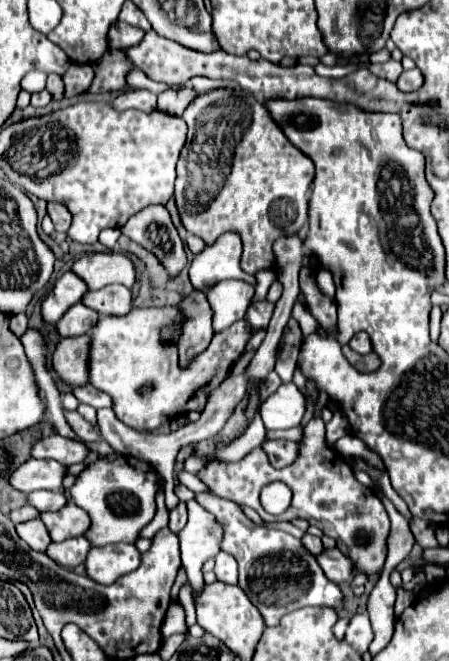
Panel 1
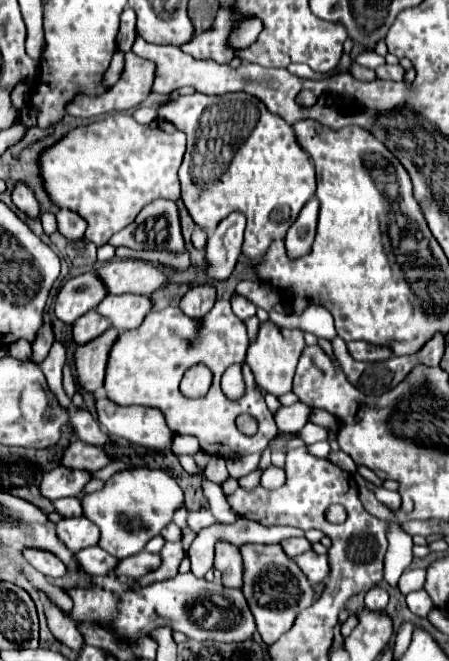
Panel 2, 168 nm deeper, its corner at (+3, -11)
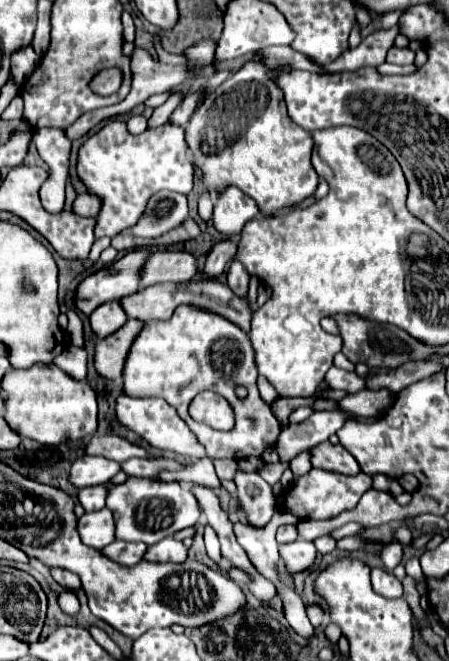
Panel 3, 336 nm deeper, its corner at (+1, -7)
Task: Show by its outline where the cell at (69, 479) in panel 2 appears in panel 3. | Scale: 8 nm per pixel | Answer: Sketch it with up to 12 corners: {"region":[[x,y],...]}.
{"region":[[83,455],[73,463],[75,487],[105,485],[121,465]]}

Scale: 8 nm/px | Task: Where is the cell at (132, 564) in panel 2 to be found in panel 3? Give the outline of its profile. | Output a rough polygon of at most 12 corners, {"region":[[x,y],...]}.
{"region":[[165,537],[145,553],[147,561],[183,563],[187,547]]}

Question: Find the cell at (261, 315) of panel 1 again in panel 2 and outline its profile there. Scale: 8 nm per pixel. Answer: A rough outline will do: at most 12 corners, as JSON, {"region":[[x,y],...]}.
{"region":[[233,297],[233,313],[241,321],[251,319],[257,311],[245,297]]}

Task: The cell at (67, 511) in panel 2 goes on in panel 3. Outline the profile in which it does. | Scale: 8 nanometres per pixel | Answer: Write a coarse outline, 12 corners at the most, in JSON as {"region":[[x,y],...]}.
{"region":[[105,485],[79,489],[79,503],[85,511],[105,507]]}

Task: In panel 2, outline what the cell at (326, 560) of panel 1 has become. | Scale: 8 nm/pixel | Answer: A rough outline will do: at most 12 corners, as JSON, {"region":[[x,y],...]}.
{"region":[[307,551],[295,561],[313,585],[327,583],[329,559]]}

